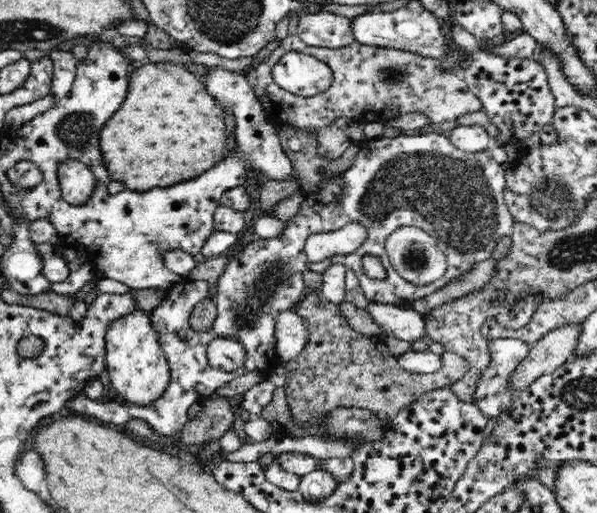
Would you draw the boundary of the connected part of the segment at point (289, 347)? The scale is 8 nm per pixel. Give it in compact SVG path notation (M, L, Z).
M295 311L279 312L276 321L276 352L286 363L303 351L309 339L309 328L307 328L307 321Z

